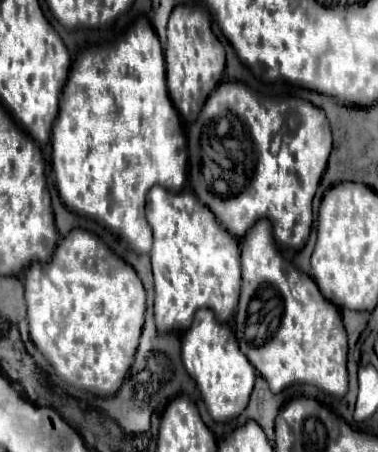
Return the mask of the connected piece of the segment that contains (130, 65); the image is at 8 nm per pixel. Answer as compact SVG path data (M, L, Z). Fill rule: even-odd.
M139 17L115 45L89 49L71 65L61 93L59 115L51 133L53 173L63 203L79 215L93 215L109 223L137 253L149 253L153 235L145 219L147 191L161 183L170 191L183 189L187 167L187 141L181 119L167 95L163 49L147 17Z

